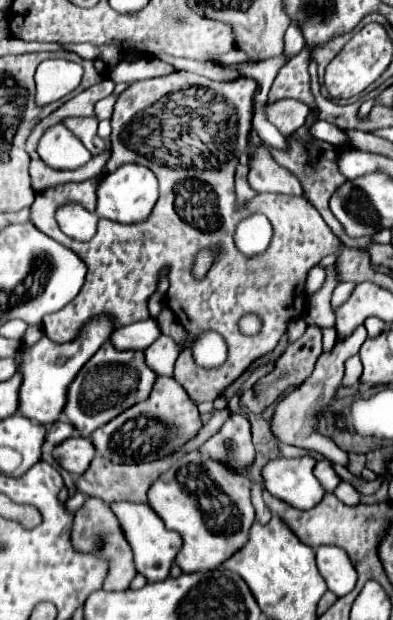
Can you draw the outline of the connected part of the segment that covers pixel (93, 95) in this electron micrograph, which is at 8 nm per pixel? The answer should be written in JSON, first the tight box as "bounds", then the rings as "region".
{"bounds":[27,79,115,159],"region":[[[107,79],[105,83],[99,83],[99,85],[95,85],[95,87],[89,87],[87,91],[75,95],[75,97],[69,99],[65,105],[61,105],[55,113],[51,113],[49,117],[45,117],[45,119],[33,129],[33,133],[31,133],[29,139],[27,139],[27,153],[29,153],[29,157],[31,157],[31,159],[37,159],[37,143],[39,143],[39,139],[41,139],[41,135],[43,135],[49,127],[53,127],[53,125],[57,125],[57,123],[63,123],[65,117],[93,117],[93,115],[95,115],[93,105],[95,105],[99,99],[107,97],[109,93],[113,93],[114,88],[115,83],[113,83],[111,79]]]}

